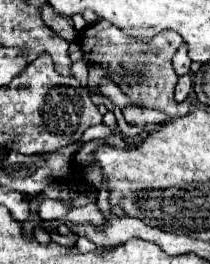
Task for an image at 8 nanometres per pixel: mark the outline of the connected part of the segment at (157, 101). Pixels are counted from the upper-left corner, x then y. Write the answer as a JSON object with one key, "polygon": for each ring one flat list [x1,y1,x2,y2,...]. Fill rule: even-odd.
{"polygon":[[161,32,161,34,157,34,157,36,149,42,149,44,151,44,151,52,149,52,151,62,147,62,147,66,149,66,153,78,151,78,151,80,145,80,141,86,118,85,135,104,141,104,141,106,153,108,153,110,161,110,161,112,169,114,171,118,189,114,191,104,193,104,191,96,187,96,187,100,183,100,183,102,177,102,175,96,173,96,173,94,175,94,175,84,177,84,177,78,179,78,179,76,177,76,175,70,171,68,171,56,175,54,175,50,177,50,177,46,179,46,181,42,183,42,183,40,181,40,179,34,175,34,175,32]]}

